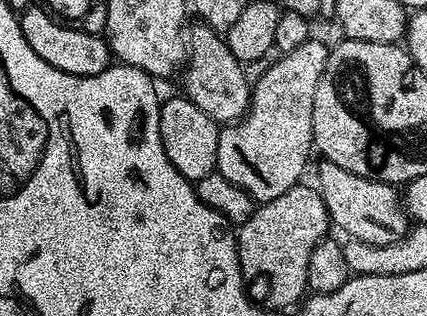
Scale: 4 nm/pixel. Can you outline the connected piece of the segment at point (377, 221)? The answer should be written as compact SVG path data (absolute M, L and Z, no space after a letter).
M323 160L319 168L317 187L327 207L330 223L344 232L344 237L373 246L389 246L409 231L409 217L400 189L380 180L361 178L341 170L333 162Z

